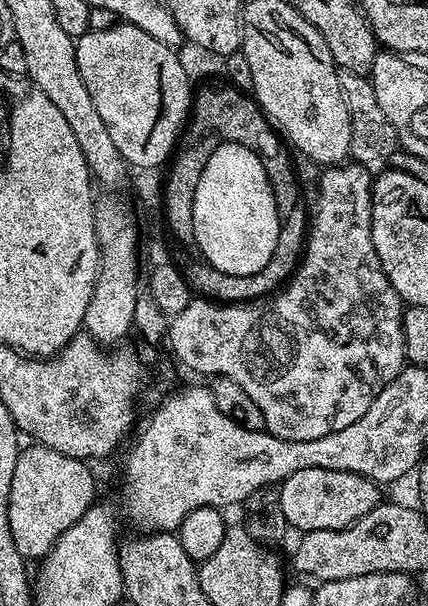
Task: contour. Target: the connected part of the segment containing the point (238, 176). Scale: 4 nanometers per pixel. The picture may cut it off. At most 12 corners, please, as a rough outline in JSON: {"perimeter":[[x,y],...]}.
{"perimeter":[[216,144],[193,195],[194,248],[225,275],[273,256],[281,208],[260,157]]}

